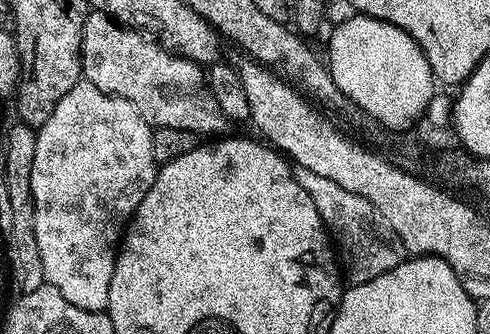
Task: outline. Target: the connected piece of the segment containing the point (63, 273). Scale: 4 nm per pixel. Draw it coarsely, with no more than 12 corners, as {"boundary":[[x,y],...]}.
{"boundary":[[83,78],[26,187],[45,281],[107,309],[158,171],[134,102]]}

